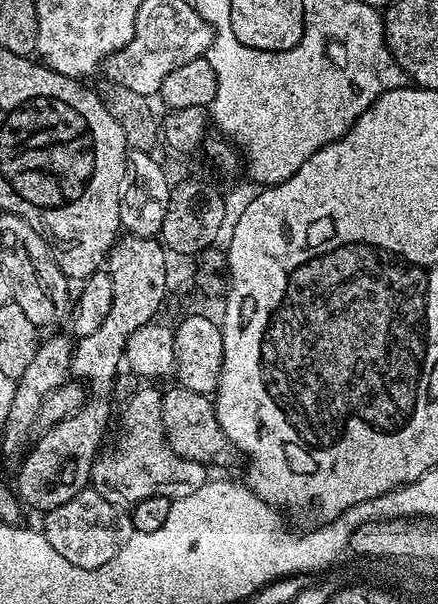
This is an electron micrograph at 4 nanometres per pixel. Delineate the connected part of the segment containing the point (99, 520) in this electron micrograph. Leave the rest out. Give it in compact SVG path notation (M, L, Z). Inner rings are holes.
M87 486L72 502L64 502L64 506L56 506L56 510L45 513L41 531L45 532L48 542L52 547L72 566L81 568L95 568L104 566L104 562L112 562L116 554L120 554L120 546L128 542L128 538L134 533L134 527L130 521L130 512L125 508L118 508L108 498L95 492L93 487Z

